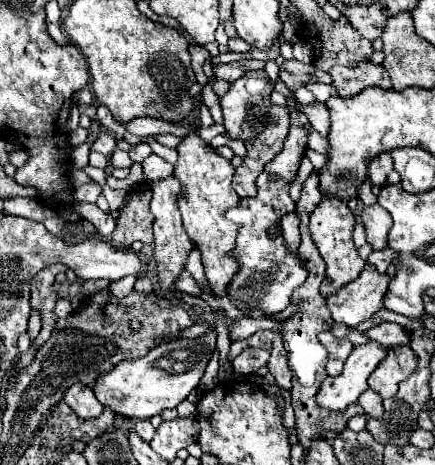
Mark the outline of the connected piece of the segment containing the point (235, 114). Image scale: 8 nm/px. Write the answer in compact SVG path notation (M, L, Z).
M265 69L247 71L241 79L231 83L231 89L221 99L229 137L251 139L259 133L259 127L265 123L267 109L271 107L271 91L273 85Z

